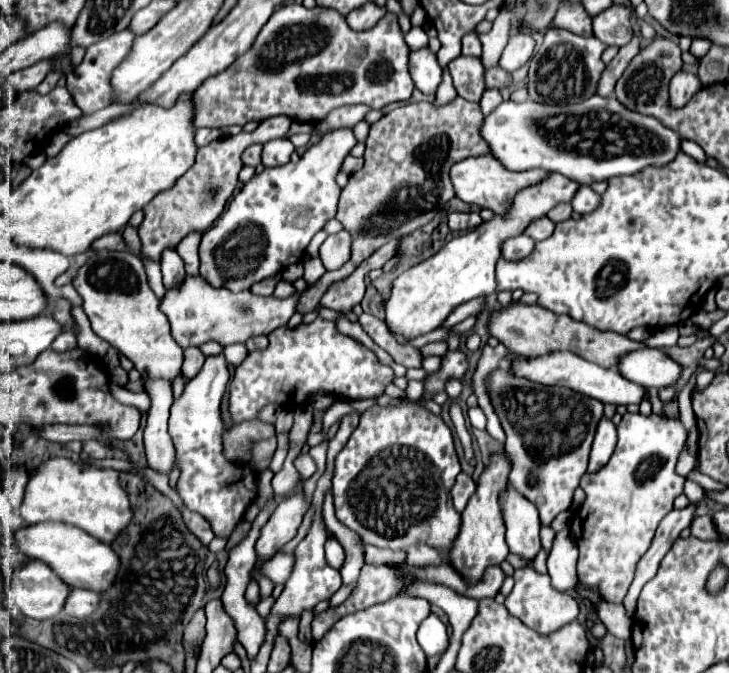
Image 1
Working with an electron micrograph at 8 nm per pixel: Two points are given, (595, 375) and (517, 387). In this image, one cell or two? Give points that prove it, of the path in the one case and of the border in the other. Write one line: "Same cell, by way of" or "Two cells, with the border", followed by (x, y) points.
Two cells, with the border (509, 367), (514, 375), (517, 375), (519, 378), (529, 379), (529, 382), (541, 383), (548, 387), (562, 386), (603, 402)

